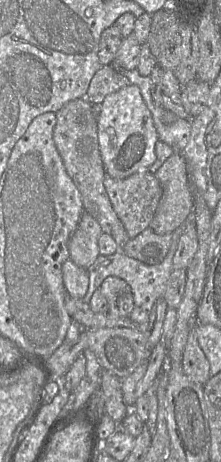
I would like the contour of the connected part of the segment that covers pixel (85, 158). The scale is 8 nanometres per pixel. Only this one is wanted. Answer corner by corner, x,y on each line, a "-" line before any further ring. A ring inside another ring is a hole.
80,98
68,102
56,112
56,117
54,143
68,175
80,192
84,210
99,222
103,232
110,235
119,249
123,250
130,237
113,209
104,187
106,172
98,143
98,114
95,114
92,104
87,99

